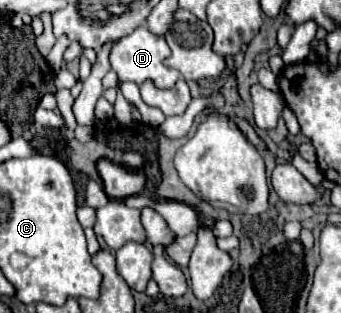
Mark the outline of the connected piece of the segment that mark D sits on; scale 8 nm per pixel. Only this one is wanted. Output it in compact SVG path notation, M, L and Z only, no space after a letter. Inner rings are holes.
M141 26L133 34L123 36L119 42L115 42L115 46L111 48L111 68L117 72L119 82L135 82L137 86L141 86L151 80L157 88L173 88L177 82L177 72L163 64L169 54L171 52L165 38L157 38L147 30L147 26Z

